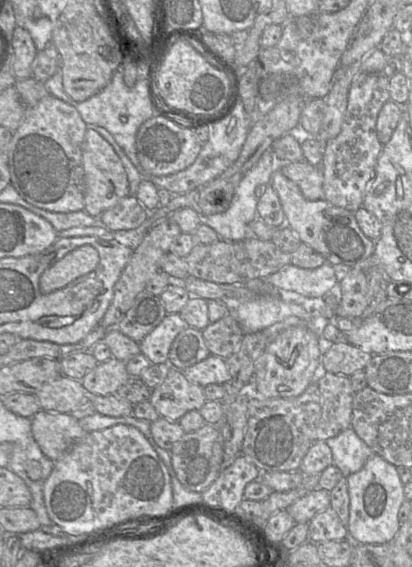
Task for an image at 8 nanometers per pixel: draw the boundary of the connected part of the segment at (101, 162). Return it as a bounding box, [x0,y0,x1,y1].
[82,127,129,217]

